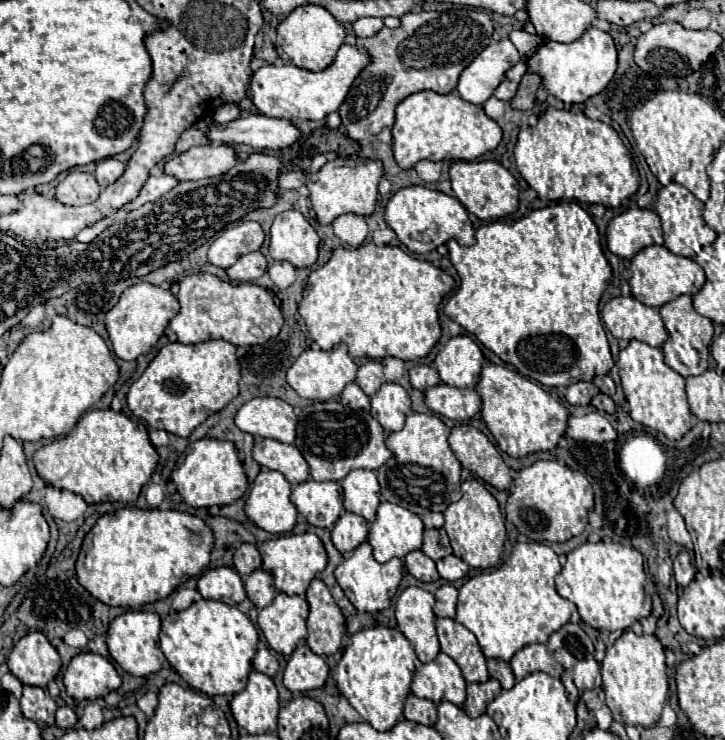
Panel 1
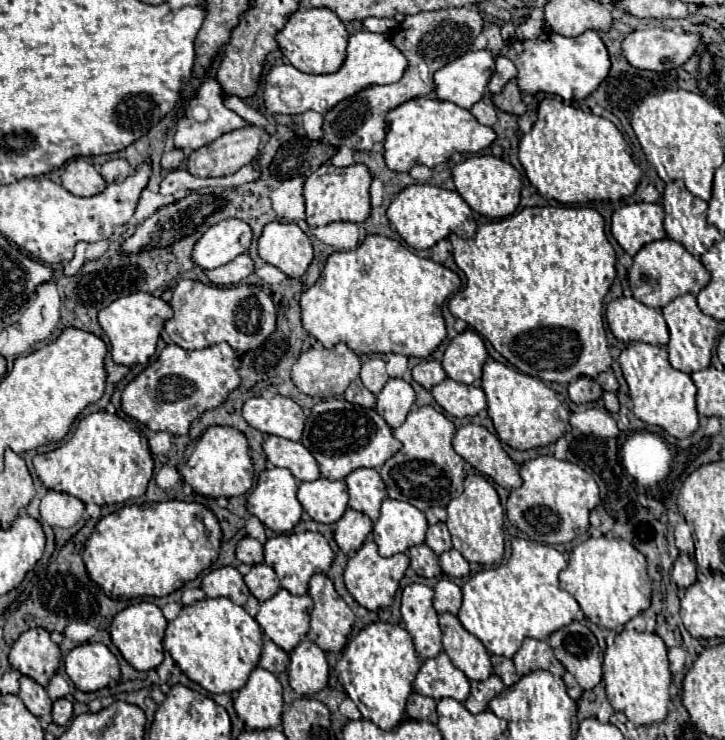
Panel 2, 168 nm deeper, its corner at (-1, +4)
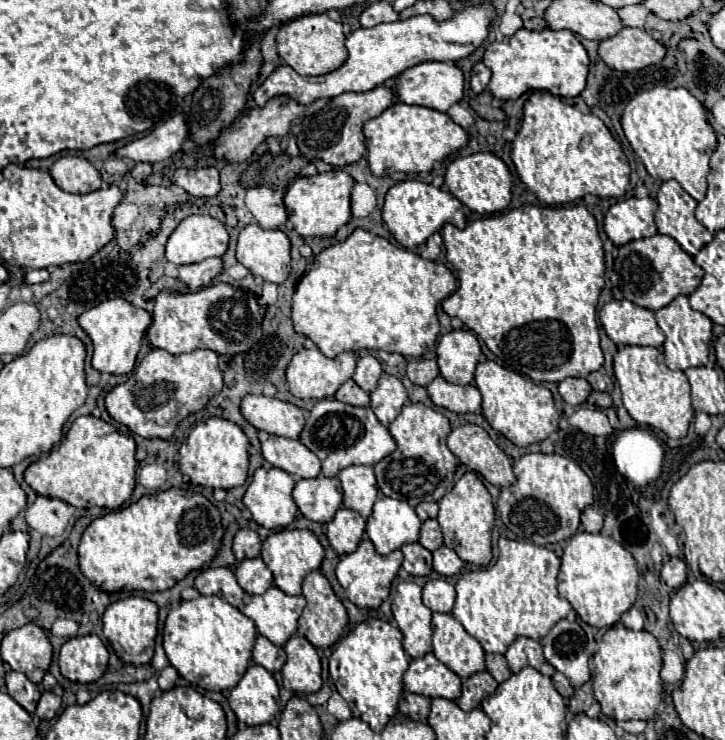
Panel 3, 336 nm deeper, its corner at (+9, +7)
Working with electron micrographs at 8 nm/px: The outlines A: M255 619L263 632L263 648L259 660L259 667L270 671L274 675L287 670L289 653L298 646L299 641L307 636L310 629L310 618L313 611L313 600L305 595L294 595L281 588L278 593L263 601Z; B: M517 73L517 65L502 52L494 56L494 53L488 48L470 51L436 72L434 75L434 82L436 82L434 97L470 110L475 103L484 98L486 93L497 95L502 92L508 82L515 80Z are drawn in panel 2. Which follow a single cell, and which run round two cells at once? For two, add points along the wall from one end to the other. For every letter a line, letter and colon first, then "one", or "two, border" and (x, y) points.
A: two, border (264, 637), (271, 639), (288, 654)
B: two, border (496, 56), (493, 72), (487, 83), (487, 92)

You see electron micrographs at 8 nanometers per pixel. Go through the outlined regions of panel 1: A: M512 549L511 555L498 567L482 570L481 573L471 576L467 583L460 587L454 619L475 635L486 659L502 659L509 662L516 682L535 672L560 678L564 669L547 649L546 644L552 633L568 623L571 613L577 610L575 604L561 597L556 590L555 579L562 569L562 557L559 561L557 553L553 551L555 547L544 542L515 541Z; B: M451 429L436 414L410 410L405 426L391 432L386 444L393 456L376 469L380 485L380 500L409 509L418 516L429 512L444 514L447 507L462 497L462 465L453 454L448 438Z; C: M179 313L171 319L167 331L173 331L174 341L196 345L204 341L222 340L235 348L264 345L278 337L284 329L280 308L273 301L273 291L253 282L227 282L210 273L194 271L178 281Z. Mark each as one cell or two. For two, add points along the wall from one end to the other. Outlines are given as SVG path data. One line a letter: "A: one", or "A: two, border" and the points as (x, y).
A: two, border (545, 644), (541, 642), (525, 644), (512, 655), (509, 661)
B: one
C: one

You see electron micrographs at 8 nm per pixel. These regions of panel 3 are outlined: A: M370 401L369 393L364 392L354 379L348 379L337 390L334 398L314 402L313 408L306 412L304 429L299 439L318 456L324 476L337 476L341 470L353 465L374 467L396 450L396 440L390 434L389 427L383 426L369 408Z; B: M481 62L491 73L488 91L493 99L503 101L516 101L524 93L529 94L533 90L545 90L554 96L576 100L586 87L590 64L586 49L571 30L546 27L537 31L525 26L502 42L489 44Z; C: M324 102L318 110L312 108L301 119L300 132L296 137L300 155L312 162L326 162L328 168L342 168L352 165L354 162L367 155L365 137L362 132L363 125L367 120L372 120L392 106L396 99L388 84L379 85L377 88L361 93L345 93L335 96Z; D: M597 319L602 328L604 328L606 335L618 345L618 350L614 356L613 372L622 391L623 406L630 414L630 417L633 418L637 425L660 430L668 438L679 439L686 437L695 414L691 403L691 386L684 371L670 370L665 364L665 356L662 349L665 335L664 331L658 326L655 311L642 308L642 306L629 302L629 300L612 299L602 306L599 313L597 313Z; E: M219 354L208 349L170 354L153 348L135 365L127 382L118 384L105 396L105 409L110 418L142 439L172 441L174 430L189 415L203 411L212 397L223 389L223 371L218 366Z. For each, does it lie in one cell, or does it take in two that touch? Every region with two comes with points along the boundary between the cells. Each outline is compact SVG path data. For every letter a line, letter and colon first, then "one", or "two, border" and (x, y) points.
A: two, border (334, 398), (351, 405), (368, 406)
B: one
C: one
D: two, border (618, 346), (626, 344), (659, 346), (661, 348)
E: one

